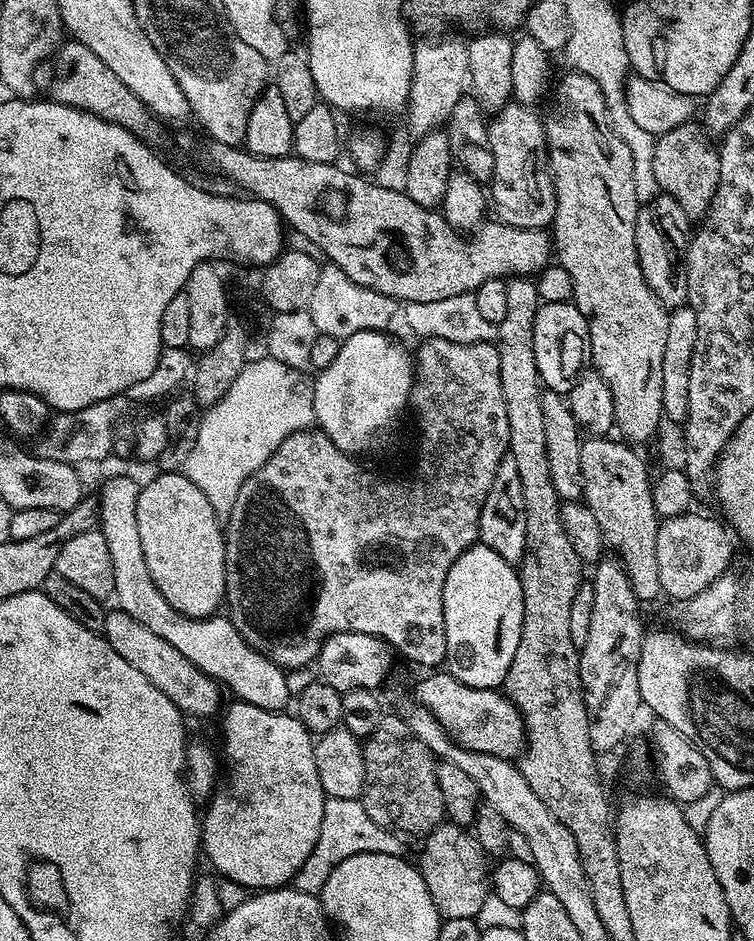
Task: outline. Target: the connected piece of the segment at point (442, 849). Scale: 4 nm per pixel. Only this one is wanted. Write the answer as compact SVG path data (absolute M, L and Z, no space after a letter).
M445 822L426 836L422 844L418 867L441 919L475 919L490 894L490 866L488 868L486 864L488 856L475 835L461 825Z

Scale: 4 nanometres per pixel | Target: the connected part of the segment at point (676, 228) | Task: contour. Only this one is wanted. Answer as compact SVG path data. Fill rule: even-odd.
M658 195L653 200L641 203L636 215L634 238L638 246L638 262L642 266L642 276L646 278L646 286L658 298L658 302L669 310L684 308L688 303L688 287L686 286L686 270L688 269L688 241L690 239L690 219L678 202L668 195Z

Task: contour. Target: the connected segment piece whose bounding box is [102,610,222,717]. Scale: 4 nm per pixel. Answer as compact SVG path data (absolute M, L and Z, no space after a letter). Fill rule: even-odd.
M113 610L104 620L102 635L105 640L122 654L122 658L134 666L136 670L145 674L158 690L169 698L184 715L192 716L212 716L219 713L221 685L209 678L204 672L198 670L188 658L185 658L170 644L153 634L142 623L137 622L130 615L119 610Z

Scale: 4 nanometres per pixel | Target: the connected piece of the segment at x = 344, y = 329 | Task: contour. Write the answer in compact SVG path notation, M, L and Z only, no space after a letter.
M325 265L320 272L317 289L307 311L319 335L345 340L360 332L385 331L398 314L398 302L388 295L378 294L368 287L358 286L336 265Z

